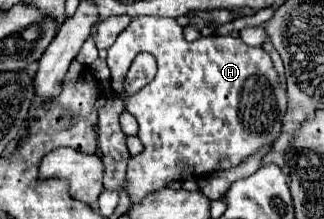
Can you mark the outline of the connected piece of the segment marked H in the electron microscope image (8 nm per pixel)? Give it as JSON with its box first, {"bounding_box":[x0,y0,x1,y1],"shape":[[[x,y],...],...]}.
{"bounding_box":[106,17,287,203],"shape":[[[141,17],[141,19],[133,19],[129,23],[129,27],[117,37],[117,41],[107,49],[107,58],[106,62],[111,71],[111,87],[114,91],[123,91],[123,79],[129,70],[129,67],[136,57],[137,54],[141,51],[147,51],[151,53],[155,59],[157,59],[157,75],[155,79],[145,85],[139,93],[135,93],[133,97],[129,97],[125,101],[125,109],[137,119],[139,123],[139,139],[141,143],[145,145],[145,149],[137,155],[137,157],[131,157],[129,161],[129,167],[127,167],[127,179],[129,179],[129,197],[131,197],[131,203],[137,203],[137,199],[143,199],[147,193],[153,193],[157,189],[163,189],[169,181],[173,179],[179,179],[179,181],[187,181],[187,179],[197,179],[207,173],[213,173],[213,171],[223,171],[223,169],[231,169],[235,165],[239,165],[243,159],[247,159],[251,153],[259,151],[265,143],[273,143],[281,131],[281,123],[283,123],[283,115],[285,115],[285,109],[287,109],[287,95],[285,95],[285,87],[283,83],[279,81],[277,77],[277,71],[273,69],[273,63],[271,63],[271,57],[261,49],[261,47],[249,47],[245,45],[239,37],[199,37],[197,41],[189,43],[185,41],[183,37],[183,29],[177,25],[175,19],[153,19],[153,17]]]}

